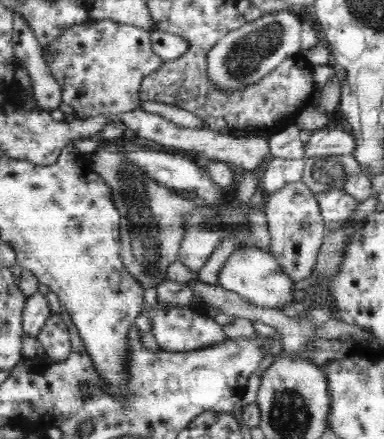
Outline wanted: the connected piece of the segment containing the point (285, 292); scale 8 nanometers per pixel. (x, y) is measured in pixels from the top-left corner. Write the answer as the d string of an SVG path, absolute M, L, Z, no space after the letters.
M246 245L233 250L218 274L217 282L226 290L237 292L242 298L248 299L256 306L275 309L293 303L294 283L295 281L279 268L279 262L269 252L256 249L256 247L246 247Z

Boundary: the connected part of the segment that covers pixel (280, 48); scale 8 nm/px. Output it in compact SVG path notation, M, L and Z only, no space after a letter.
M287 9L264 13L255 21L231 30L213 46L208 54L207 72L210 81L224 91L243 89L271 74L286 58L301 53L302 17Z

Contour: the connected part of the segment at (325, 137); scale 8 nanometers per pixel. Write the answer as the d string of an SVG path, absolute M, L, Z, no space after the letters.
M340 126L326 127L312 132L309 140L304 143L303 158L312 156L334 156L352 154L356 148L352 133L345 132Z

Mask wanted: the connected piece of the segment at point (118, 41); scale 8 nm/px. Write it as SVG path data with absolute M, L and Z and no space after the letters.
M90 19L64 29L44 52L46 65L61 86L62 102L74 109L76 118L118 115L141 109L139 88L142 79L164 66L151 47L151 33L139 26L113 20Z

